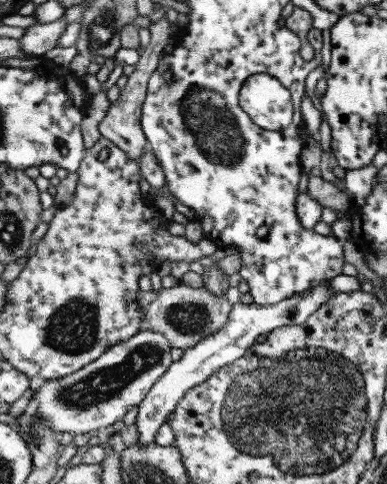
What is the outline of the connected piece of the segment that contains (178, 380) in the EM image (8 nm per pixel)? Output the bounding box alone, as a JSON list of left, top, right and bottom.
[136,280,334,446]

